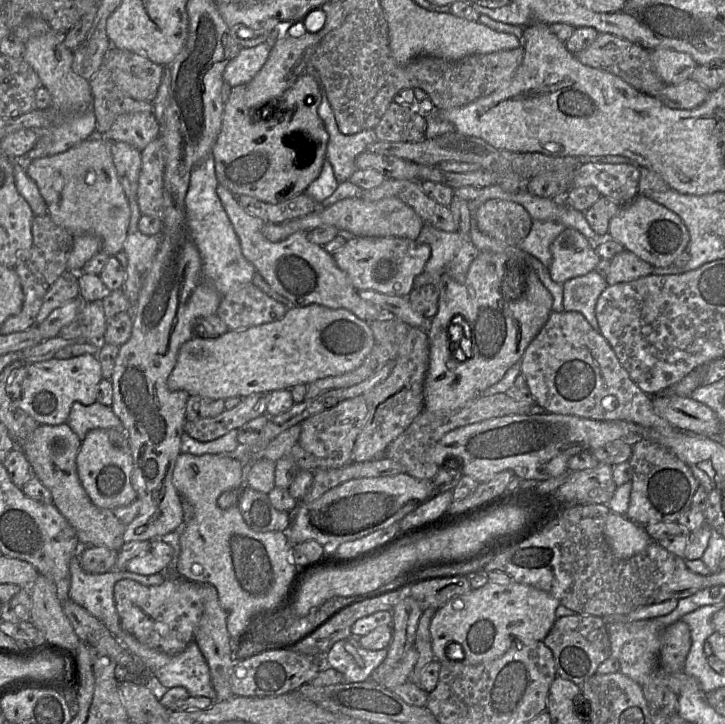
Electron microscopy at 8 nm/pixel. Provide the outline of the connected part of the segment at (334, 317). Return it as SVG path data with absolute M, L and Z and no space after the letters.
M317 304L304 307L291 306L284 317L275 322L235 331L229 330L214 339L203 339L195 335L180 347L175 368L167 380L167 385L171 391L183 390L189 395L214 400L244 398L255 393L271 393L351 372L364 362L373 344L374 337L370 324L349 310L331 309Z

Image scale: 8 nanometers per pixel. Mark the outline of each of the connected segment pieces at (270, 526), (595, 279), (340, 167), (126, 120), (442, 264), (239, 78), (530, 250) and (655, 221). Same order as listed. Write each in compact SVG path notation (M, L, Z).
M246 485L241 489L237 505L247 526L256 532L287 532L290 514L275 509L268 494Z
M593 270L567 280L562 286L563 310L581 313L592 328L599 331L595 307L600 294L608 286L605 277Z
M307 66L309 73L317 82L321 93L321 102L317 113L322 119L329 135L326 150L326 160L333 167L334 175L339 183L348 181L357 170L355 160L359 154L367 150L367 146L377 138L373 129L366 129L355 134L342 133L337 125L334 111L328 101L319 72L312 66Z
M133 112L119 115L103 134L110 141L123 141L139 151L159 135L159 123L153 112Z
M430 224L423 225L415 241L431 247L424 272L444 271L458 283L465 282L468 268L479 253L471 240L458 231L446 232Z
M265 41L254 47L243 47L238 54L231 59L223 72L224 81L232 87L247 85L267 61L272 41Z
M532 220L529 234L517 246L548 267L552 261L550 245L565 228L555 220Z
M637 195L632 202L621 206L609 222L607 237L621 243L625 250L631 251L654 268L673 265L678 255L687 250L690 241L689 231L676 213L643 195Z

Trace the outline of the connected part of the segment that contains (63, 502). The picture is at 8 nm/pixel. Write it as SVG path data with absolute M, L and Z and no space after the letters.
M38 425L31 437L18 447L27 458L33 474L51 492L53 505L74 528L82 545L105 546L119 551L125 543L123 534L127 526L138 515L140 501L134 500L128 505L105 509L92 503L84 490L77 473L76 458L81 446L77 434L67 425Z

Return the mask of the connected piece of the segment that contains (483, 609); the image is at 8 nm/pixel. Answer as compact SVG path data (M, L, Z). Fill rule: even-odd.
M488 581L478 589L454 596L437 609L429 625L434 659L455 659L457 650L449 643L461 646L463 665L476 665L500 657L515 645L543 641L557 619L555 611L559 605L558 599L533 586Z

